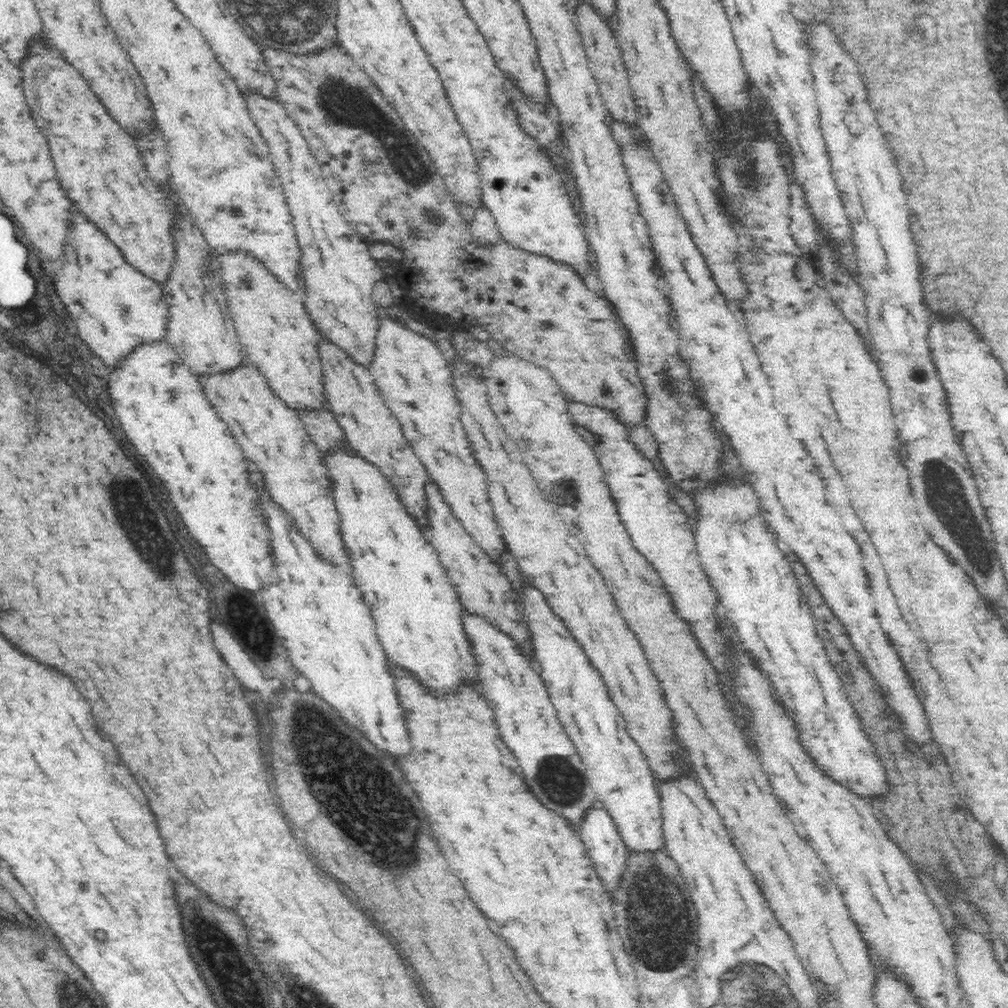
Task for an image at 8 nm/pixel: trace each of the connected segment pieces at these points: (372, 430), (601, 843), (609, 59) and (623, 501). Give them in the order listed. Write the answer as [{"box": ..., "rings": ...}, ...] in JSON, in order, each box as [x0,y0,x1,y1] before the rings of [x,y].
[{"box":[318,330,428,520],"rings":[[[318,330],[318,350],[322,360],[322,382],[324,382],[324,396],[330,402],[332,412],[348,412],[348,414],[336,414],[336,420],[340,422],[342,430],[346,432],[346,438],[350,440],[352,448],[366,460],[375,464],[384,474],[388,470],[388,478],[396,484],[396,490],[400,492],[399,498],[404,500],[404,506],[412,516],[419,520],[418,516],[424,514],[424,480],[428,480],[428,474],[420,460],[410,452],[410,444],[404,438],[402,426],[392,414],[392,410],[382,400],[376,386],[372,386],[370,372],[354,362],[344,350],[340,350],[334,342],[330,342],[322,330]]]},{"box":[580,804,627,890],"rings":[[[600,804],[598,808],[591,805],[580,820],[580,836],[586,850],[604,880],[608,890],[618,886],[618,878],[624,870],[627,844],[620,836],[612,815]]]},{"box":[573,2,639,124],"rings":[[[584,2],[578,4],[576,12],[573,10],[573,16],[576,18],[576,26],[584,43],[589,67],[599,83],[600,95],[610,117],[627,121],[630,124],[636,123],[639,120],[638,105],[633,97],[620,45],[617,38],[614,38],[614,28],[608,26],[610,20],[606,22],[606,18],[592,4],[584,4]]]},{"box":[570,401,726,670],"rings":[[[570,401],[570,413],[581,428],[586,426],[601,436],[601,443],[594,449],[606,473],[619,515],[632,536],[632,542],[662,574],[662,580],[672,594],[678,612],[692,624],[692,630],[698,634],[698,640],[706,650],[708,658],[718,670],[724,670],[726,660],[722,654],[722,638],[714,632],[714,624],[708,622],[706,614],[710,612],[710,606],[716,606],[716,594],[712,592],[708,575],[704,576],[705,570],[698,562],[694,534],[690,532],[692,526],[686,514],[670,496],[668,485],[660,478],[654,465],[644,458],[630,441],[626,441],[626,429],[622,428],[617,420],[613,420],[604,409],[590,408],[580,402]]]}]

